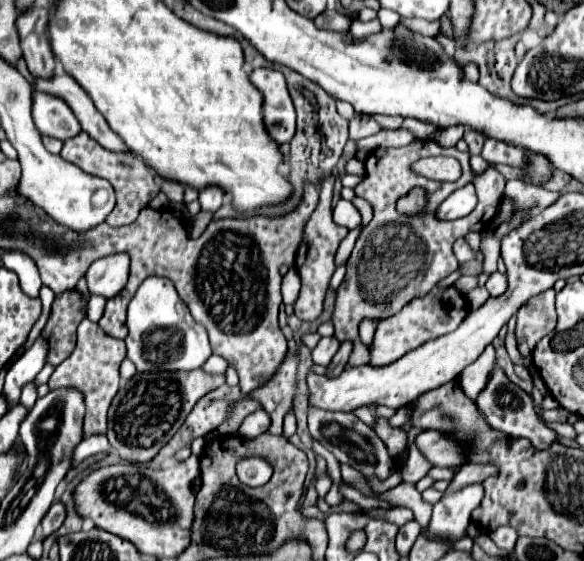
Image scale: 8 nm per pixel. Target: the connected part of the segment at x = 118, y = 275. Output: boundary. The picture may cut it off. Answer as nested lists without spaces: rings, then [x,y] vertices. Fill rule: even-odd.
[[[126,252],[98,258],[90,264],[86,272],[88,292],[112,298],[124,288],[128,276],[130,276],[130,258]]]

